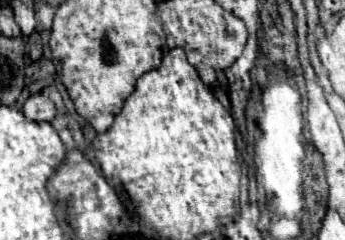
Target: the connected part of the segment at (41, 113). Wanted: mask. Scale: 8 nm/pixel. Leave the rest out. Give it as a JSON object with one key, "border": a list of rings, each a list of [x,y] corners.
{"border":[[[35,94],[31,96],[25,106],[23,106],[23,114],[27,120],[33,120],[33,122],[51,122],[55,118],[55,104],[45,98],[43,94]]]}

